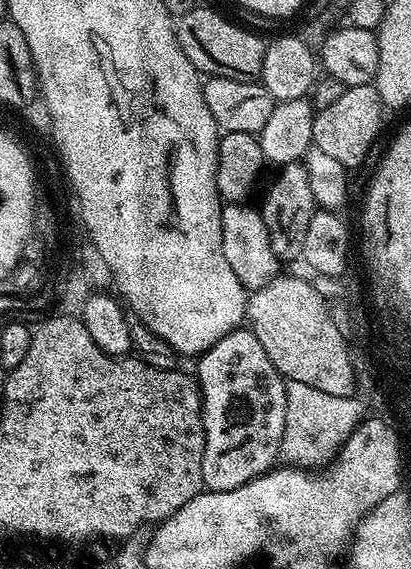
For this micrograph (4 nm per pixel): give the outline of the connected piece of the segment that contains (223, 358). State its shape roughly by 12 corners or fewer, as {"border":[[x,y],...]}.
{"border":[[249,327],[196,358],[203,486],[278,464],[287,381]]}

